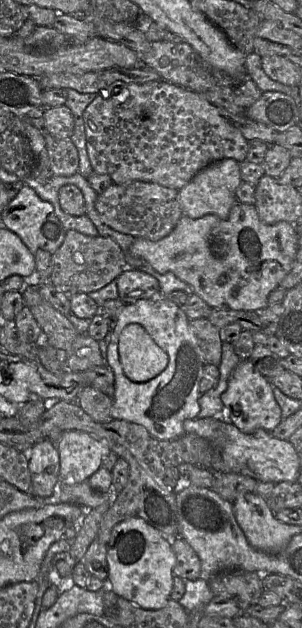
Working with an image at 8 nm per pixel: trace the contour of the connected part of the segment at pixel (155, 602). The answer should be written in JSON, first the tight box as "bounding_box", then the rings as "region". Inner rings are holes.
{"bounding_box":[106,518,176,610],"region":[[[129,518],[114,526],[106,547],[106,586],[143,609],[159,610],[165,607],[170,600],[176,564],[172,541],[142,518]]]}

